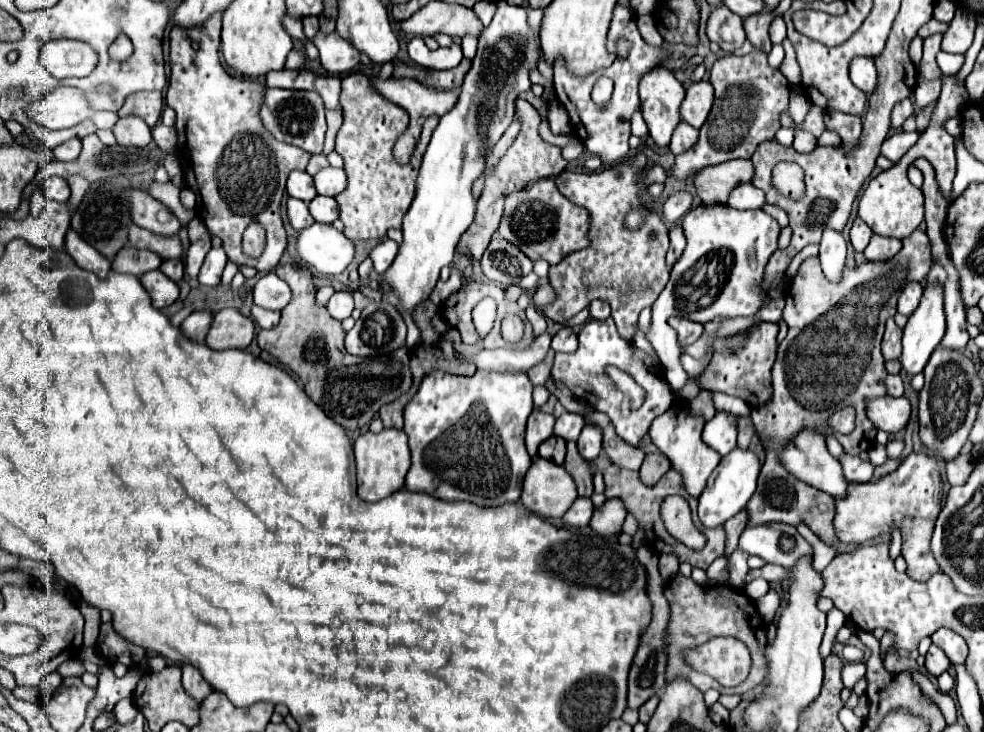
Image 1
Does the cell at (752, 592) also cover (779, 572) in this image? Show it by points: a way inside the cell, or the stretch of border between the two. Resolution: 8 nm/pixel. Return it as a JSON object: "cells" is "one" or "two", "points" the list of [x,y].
{"cells":"two","points":[[745,584],[750,584],[753,580],[756,579],[765,579],[768,583],[772,585]]}

